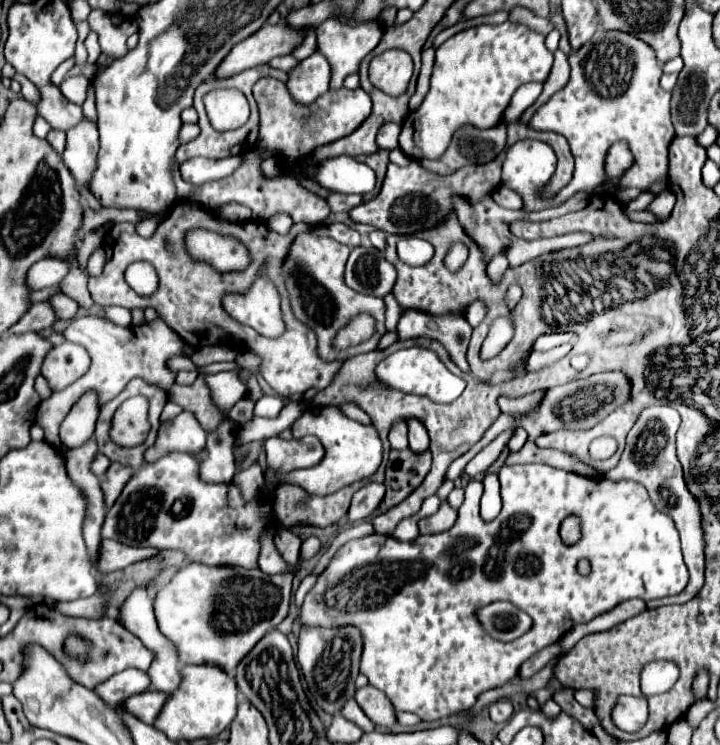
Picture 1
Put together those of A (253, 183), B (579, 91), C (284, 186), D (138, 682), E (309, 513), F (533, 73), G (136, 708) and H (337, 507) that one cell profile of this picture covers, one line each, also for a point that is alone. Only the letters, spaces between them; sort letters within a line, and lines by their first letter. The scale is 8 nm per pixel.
A C
B
D
E H
F
G

